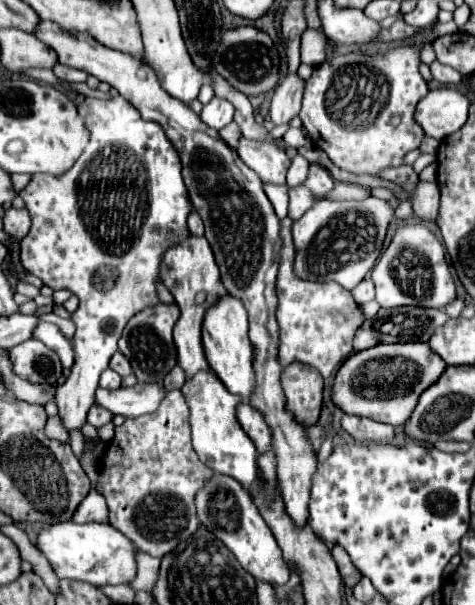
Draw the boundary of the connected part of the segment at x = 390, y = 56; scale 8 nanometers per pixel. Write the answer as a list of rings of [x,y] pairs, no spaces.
[[[435,22],[433,32],[425,34],[417,42],[409,42],[409,44],[403,42],[381,54],[361,54],[361,52],[345,54],[343,68],[333,68],[329,60],[323,62],[321,66],[315,66],[311,78],[305,82],[303,108],[299,114],[311,142],[317,148],[321,148],[333,160],[333,164],[337,164],[343,170],[355,172],[355,174],[361,174],[361,172],[377,174],[381,168],[401,166],[403,156],[415,150],[425,134],[421,126],[417,126],[417,120],[413,120],[417,102],[429,92],[427,82],[419,74],[421,50],[425,44],[433,42],[435,38],[445,36],[445,34],[455,34],[455,32],[459,32],[455,22],[447,22],[447,24]]]

